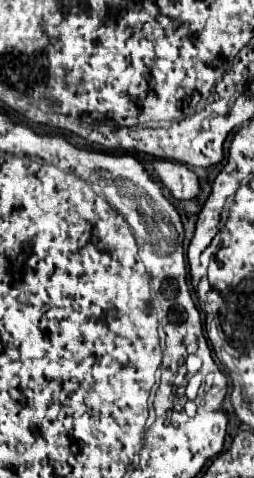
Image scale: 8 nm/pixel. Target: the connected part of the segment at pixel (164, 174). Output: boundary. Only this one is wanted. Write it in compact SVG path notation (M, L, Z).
M156 160L152 166L154 166L154 176L160 180L164 188L170 190L170 194L176 200L190 200L198 196L200 184L196 174L188 166L170 160Z

